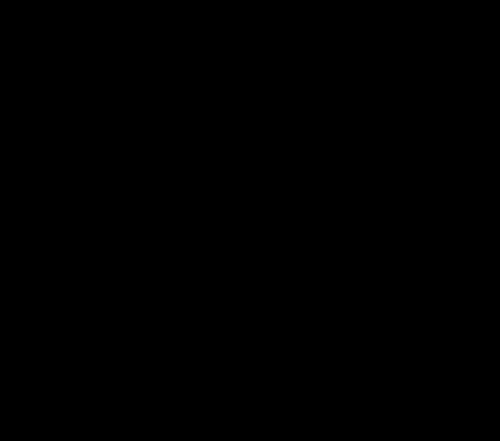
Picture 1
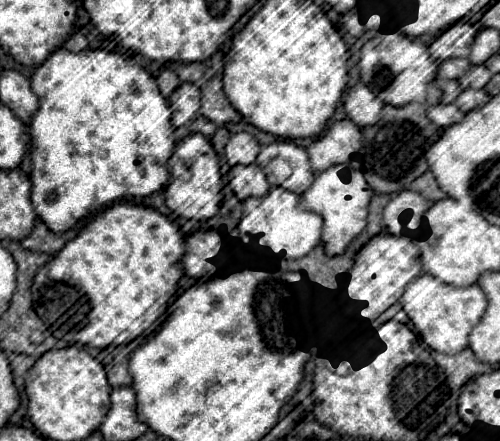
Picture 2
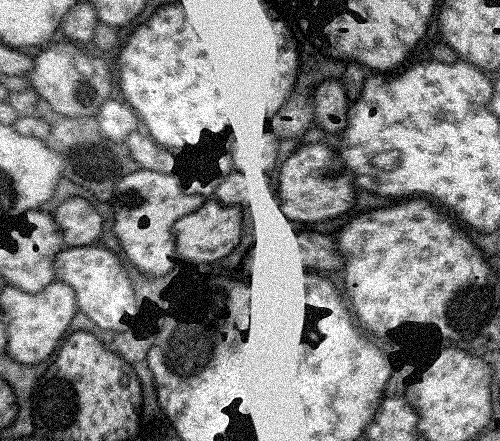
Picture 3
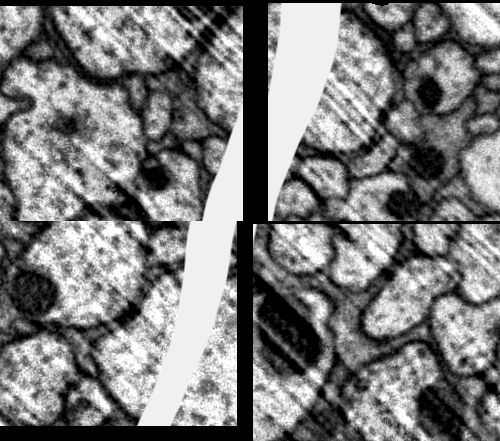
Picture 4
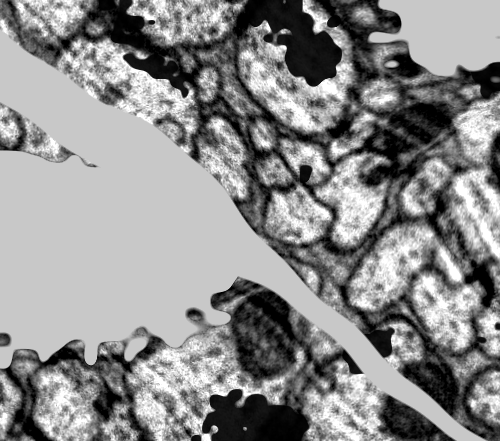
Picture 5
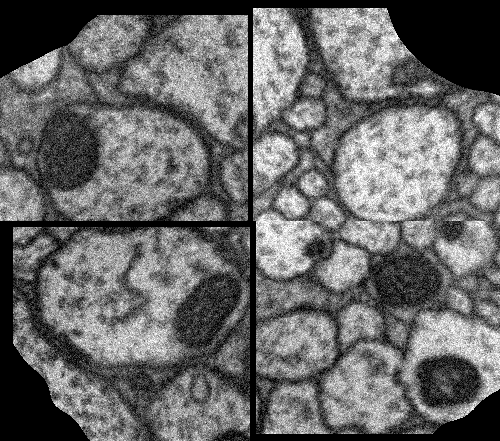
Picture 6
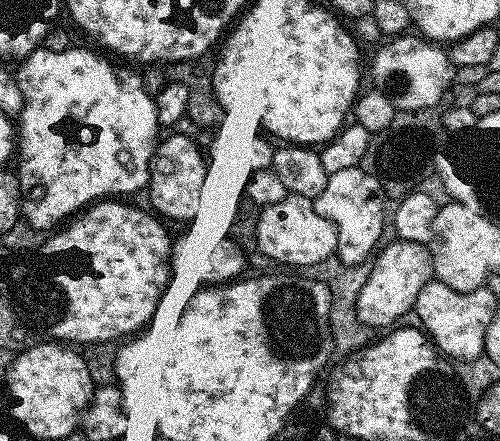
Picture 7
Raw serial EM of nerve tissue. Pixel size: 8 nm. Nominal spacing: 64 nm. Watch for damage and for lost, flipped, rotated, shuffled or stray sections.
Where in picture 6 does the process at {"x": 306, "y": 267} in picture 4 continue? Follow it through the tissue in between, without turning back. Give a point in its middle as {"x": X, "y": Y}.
{"x": 282, "y": 237}

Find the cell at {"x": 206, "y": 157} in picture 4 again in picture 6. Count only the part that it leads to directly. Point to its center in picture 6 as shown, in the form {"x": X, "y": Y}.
{"x": 312, "y": 184}

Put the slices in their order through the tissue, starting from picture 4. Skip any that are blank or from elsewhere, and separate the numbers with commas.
4, 3, 5, 7, 2, 6

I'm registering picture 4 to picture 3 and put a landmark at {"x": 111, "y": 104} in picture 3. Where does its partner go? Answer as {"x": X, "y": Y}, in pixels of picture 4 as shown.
{"x": 404, "y": 103}

